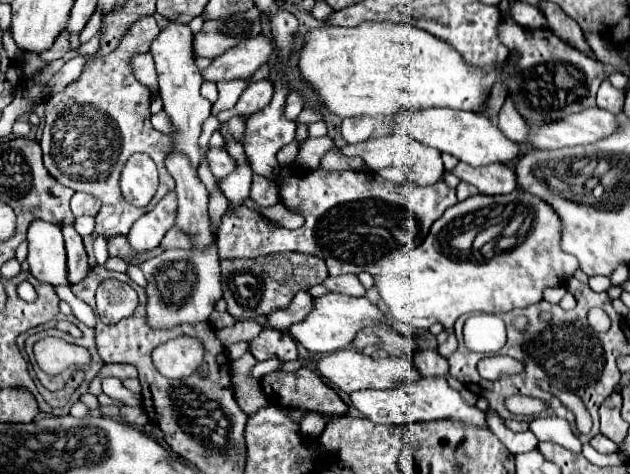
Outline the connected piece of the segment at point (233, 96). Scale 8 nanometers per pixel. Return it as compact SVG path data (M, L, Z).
M236 79L236 81L222 81L222 83L218 83L220 97L218 97L218 101L214 103L214 107L212 107L212 115L216 117L220 111L226 111L226 109L234 107L236 101L238 101L238 97L242 95L242 89L244 89L246 85L250 85L250 81L244 81L242 79Z

